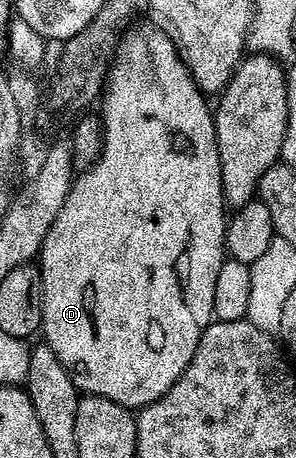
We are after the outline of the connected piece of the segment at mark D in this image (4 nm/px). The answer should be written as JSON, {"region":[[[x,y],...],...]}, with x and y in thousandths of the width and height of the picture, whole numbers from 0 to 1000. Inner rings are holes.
{"region":[[[453,59],[412,76],[399,92],[399,111],[358,166],[351,197],[338,210],[345,225],[345,341],[318,362],[274,376],[236,404],[236,419],[189,465],[189,483],[162,500],[142,528],[135,581],[142,585],[142,710],[139,738],[203,779],[216,806],[250,828],[267,856],[297,862],[365,867],[429,893],[476,893],[524,880],[635,806],[662,771],[662,753],[689,718],[723,697],[716,638],[730,633],[730,605],[743,596],[750,568],[764,552],[764,489],[770,461],[750,430],[750,380],[743,343],[730,317],[730,282],[713,236],[696,236],[699,210],[645,170],[642,148],[622,135],[591,87],[557,76],[534,59]]]}

